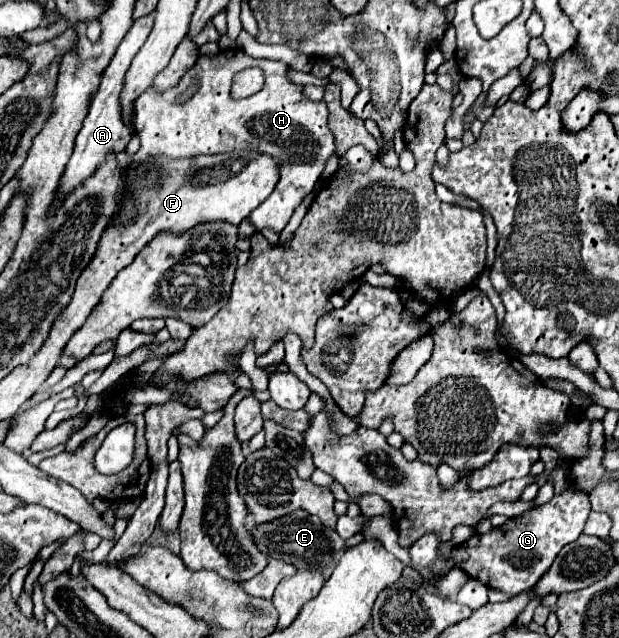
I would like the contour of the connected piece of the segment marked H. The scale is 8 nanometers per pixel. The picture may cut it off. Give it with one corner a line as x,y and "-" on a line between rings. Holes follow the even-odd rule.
228,49
216,57
200,55
196,65
182,77
182,81
164,93
156,93
150,87
142,97
136,99
134,129
140,137
140,148
133,156
132,167
146,161
148,155
170,155
170,157
192,157
212,155
230,151
258,151
274,157
280,163
280,181
270,197
258,205
248,221
256,231
272,229
280,233
294,209
312,193
318,183
326,161
336,155
334,135
328,127
328,109
324,101
310,101
300,91
300,85
290,83
286,77
288,65
268,59
252,59
240,49
-
249,67
260,67
266,77
266,85
260,93
248,99
232,99
230,87
236,73
-
190,79
198,81
196,93
188,101
178,101
180,93
190,87

